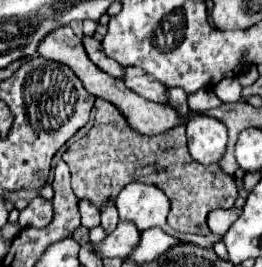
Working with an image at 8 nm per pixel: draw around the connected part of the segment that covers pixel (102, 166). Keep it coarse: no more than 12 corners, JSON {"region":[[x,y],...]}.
{"region":[[97,98],[63,154],[75,196],[101,208],[129,182],[169,196],[167,224],[207,236],[233,176],[191,158],[185,124],[157,136]]}

